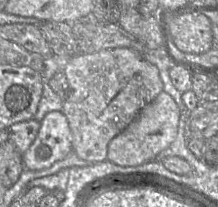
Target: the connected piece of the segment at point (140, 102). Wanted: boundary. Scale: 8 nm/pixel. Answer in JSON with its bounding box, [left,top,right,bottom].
[62,47,163,162]

